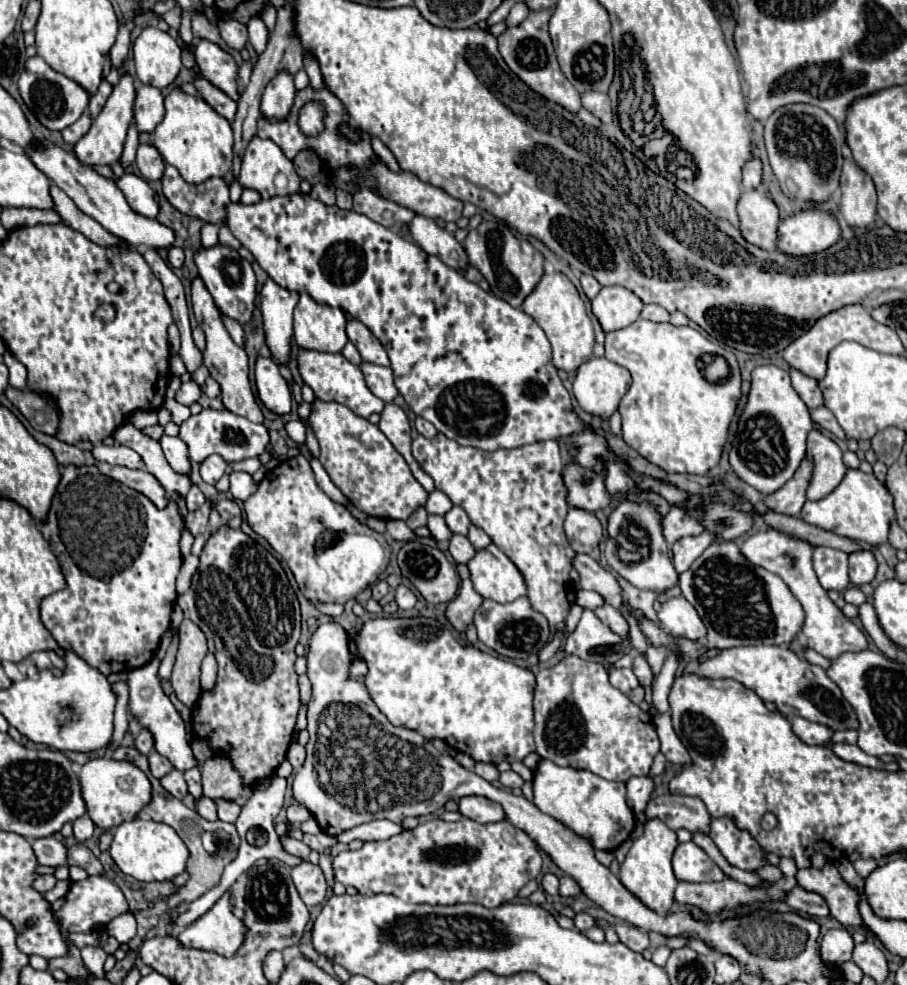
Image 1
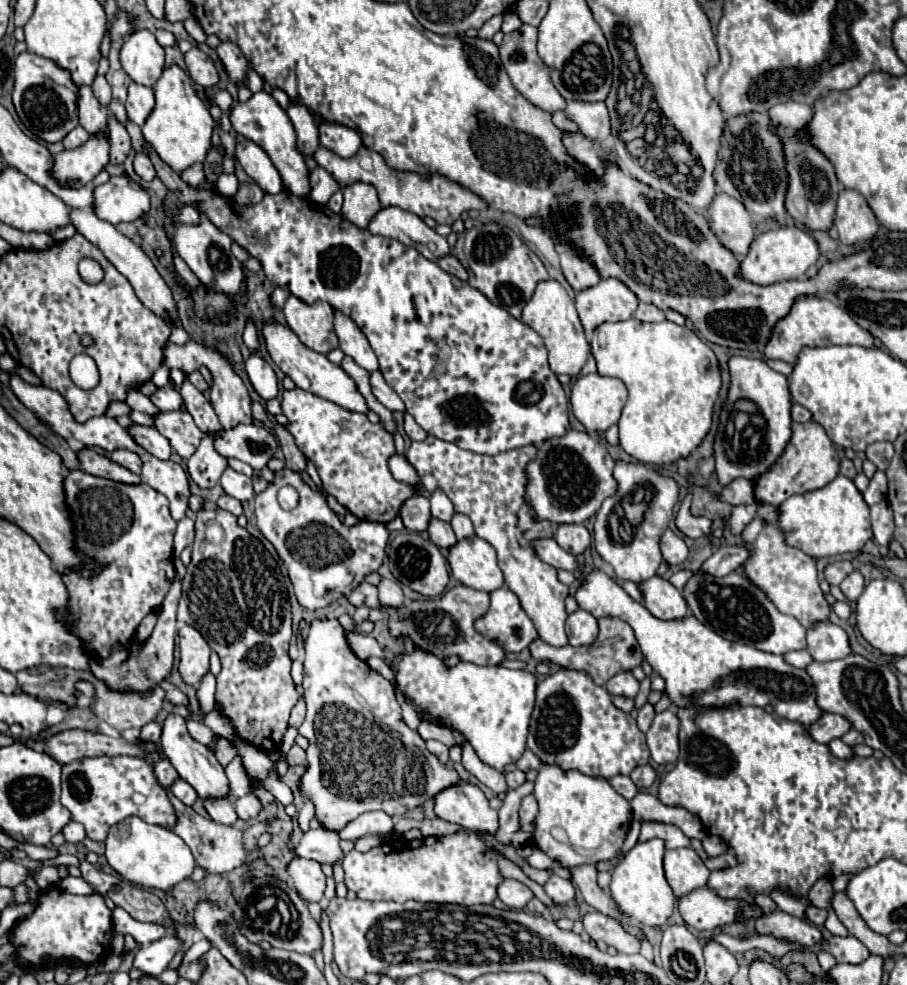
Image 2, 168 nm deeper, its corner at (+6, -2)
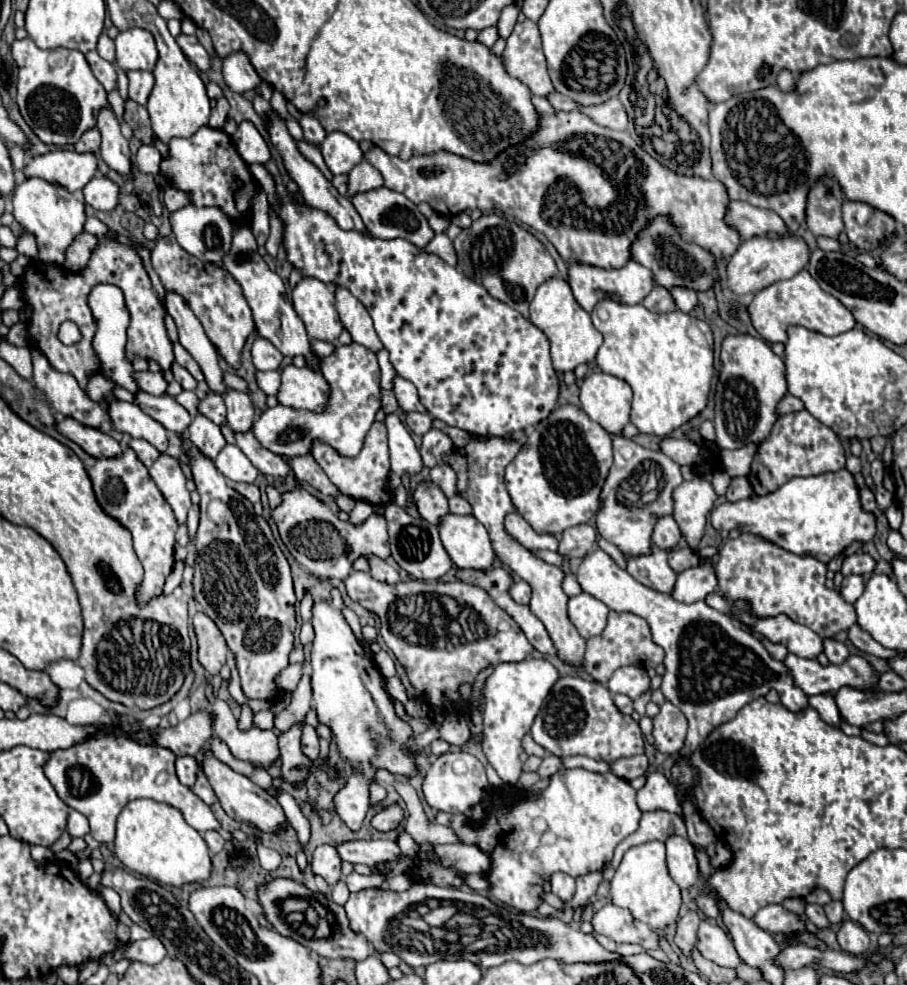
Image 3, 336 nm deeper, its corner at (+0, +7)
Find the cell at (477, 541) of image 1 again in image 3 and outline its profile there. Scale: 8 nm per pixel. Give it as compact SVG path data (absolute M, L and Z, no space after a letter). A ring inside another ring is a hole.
M455 495L449 499L449 511L453 515L471 515L471 505L463 497Z

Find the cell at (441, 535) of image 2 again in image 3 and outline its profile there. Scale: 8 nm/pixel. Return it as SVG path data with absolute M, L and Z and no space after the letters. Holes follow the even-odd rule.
M421 481L417 485L415 501L417 501L417 511L421 513L421 517L433 525L439 525L441 517L445 517L449 513L445 495L431 481Z

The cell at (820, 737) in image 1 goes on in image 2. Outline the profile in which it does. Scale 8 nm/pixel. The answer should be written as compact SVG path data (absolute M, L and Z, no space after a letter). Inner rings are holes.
M825 712L825 714L821 716L821 720L817 720L815 724L809 726L809 732L811 732L811 736L813 736L817 742L827 744L827 742L831 742L833 738L841 738L845 732L851 730L851 726L853 726L853 724L849 724L849 720L847 720L845 716Z

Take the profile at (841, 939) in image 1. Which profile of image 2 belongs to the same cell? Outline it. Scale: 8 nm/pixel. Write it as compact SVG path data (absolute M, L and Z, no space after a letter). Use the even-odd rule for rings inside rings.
M781 910L759 916L755 920L755 930L757 930L757 934L765 934L765 936L779 938L779 940L797 942L797 944L807 944L807 946L823 940L817 926L813 926L807 920L801 920L797 916L785 914Z

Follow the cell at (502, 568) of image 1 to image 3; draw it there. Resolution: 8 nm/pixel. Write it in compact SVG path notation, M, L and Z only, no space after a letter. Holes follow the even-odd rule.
M445 515L439 525L443 547L459 569L487 571L495 563L489 533L473 515Z

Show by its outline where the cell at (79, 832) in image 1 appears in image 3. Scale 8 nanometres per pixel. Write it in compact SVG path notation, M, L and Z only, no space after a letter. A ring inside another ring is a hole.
M71 811L67 819L67 831L71 837L83 837L89 833L89 821L79 811Z

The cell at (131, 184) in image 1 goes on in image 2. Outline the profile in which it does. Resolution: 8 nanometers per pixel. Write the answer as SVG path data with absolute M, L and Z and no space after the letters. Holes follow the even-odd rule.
M113 176L109 182L93 188L93 212L111 224L133 222L149 212L149 194L127 176Z

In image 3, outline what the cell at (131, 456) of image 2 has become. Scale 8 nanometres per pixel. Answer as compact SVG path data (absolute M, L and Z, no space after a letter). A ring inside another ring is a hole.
M129 439L129 447L137 453L139 461L145 465L145 467L151 467L151 463L159 457L159 451L145 439Z

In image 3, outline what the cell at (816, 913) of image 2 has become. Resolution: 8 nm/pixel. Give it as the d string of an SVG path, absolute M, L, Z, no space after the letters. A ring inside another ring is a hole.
M831 901L831 903L827 903L827 919L829 919L829 923L841 923L841 917L843 917L843 903L841 901Z

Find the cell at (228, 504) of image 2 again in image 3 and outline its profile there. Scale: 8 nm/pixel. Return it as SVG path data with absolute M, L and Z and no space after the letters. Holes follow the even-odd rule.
M233 483L233 489L237 493L241 493L245 499L249 499L251 503L259 501L259 487L257 485L249 485L249 483Z

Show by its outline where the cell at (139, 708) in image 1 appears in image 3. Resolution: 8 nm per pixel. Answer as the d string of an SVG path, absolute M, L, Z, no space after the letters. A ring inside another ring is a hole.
M205 751L203 753L203 761L201 761L201 769L205 773L205 777L209 779L217 801L221 803L221 807L225 809L225 813L237 821L247 821L253 827L257 827L259 831L279 831L281 827L285 827L285 813L281 809L281 805L275 801L273 795L269 795L265 789L261 789L259 785L255 785L251 779L247 779L245 775L233 771L229 765L225 765L223 761L219 761L213 751Z

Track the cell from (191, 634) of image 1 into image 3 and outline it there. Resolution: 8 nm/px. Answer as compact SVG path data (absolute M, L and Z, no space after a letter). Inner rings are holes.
M195 613L193 629L199 643L199 655L197 655L199 663L209 675L217 675L219 669L225 665L225 657L229 651L221 631L205 613Z

